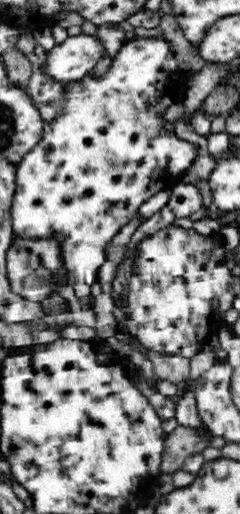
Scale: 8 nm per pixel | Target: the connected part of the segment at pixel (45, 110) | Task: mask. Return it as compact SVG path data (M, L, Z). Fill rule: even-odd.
M35 64L32 65L31 79L28 79L24 91L26 91L28 99L35 103L40 118L49 124L66 113L63 103L67 97L67 87L71 87L71 82L55 80L43 68L43 64Z

